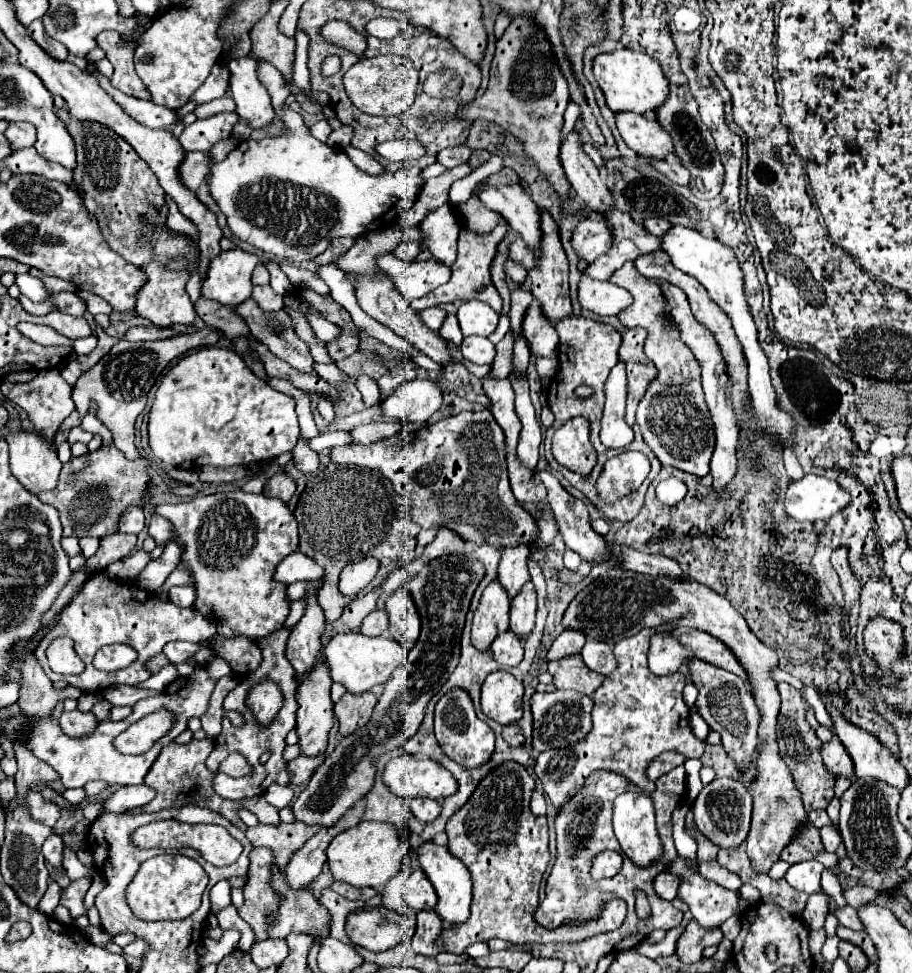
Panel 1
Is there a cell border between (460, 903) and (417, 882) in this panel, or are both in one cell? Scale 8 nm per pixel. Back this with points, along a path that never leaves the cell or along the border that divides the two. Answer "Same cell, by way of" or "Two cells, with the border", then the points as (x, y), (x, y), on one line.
Two cells, with the border (417, 867), (424, 871), (430, 883), (434, 886), (436, 895), (438, 895), (438, 904), (434, 909)

